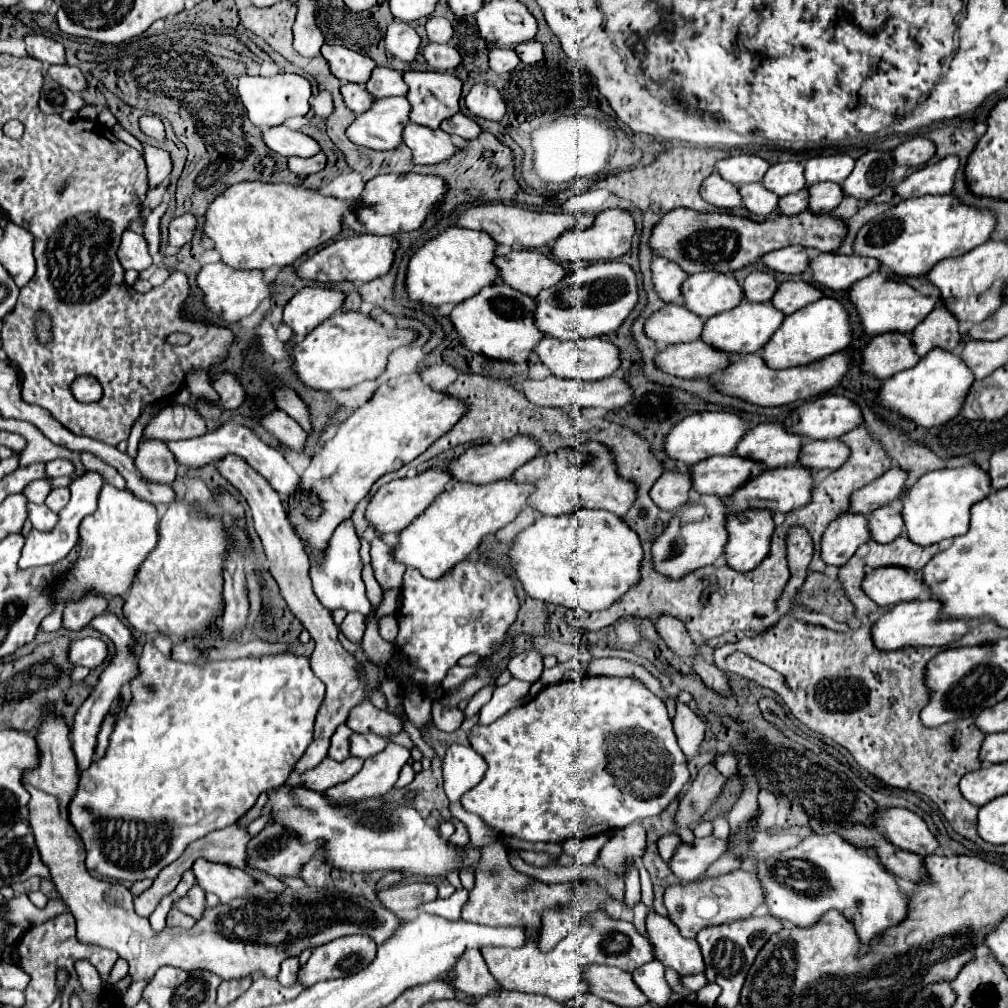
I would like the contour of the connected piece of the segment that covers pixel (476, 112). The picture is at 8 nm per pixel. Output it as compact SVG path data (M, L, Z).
M488 84L472 86L472 90L464 98L464 102L466 102L466 108L470 110L472 116L494 120L494 122L500 122L506 112L506 104L502 102L498 90Z

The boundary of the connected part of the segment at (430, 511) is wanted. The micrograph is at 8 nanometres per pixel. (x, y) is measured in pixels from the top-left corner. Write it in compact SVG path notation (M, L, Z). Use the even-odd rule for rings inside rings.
M452 480L444 492L398 534L398 546L392 550L392 558L406 568L416 568L424 578L438 580L446 576L458 562L466 560L482 542L486 534L494 534L524 508L532 486L520 486L510 480L498 480L492 484L474 486L468 482Z

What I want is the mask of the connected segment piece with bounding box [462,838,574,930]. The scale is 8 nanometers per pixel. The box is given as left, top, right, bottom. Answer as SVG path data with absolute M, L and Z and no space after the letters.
M498 838L488 840L488 845L481 849L481 859L476 871L476 886L472 888L470 902L462 910L462 918L466 922L486 924L486 926L524 926L530 930L536 930L540 926L542 910L548 906L556 906L560 902L566 902L572 898L574 882L564 884L544 884L540 880L534 880L526 874L516 872L508 861L507 848Z

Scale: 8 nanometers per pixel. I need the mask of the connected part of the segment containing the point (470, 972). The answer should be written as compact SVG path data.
M468 950L466 956L462 956L456 964L456 968L452 970L452 984L460 990L470 994L472 998L480 996L480 994L490 994L492 990L500 990L498 982L492 978L492 974L488 972L488 966L482 958L482 954L478 950Z

